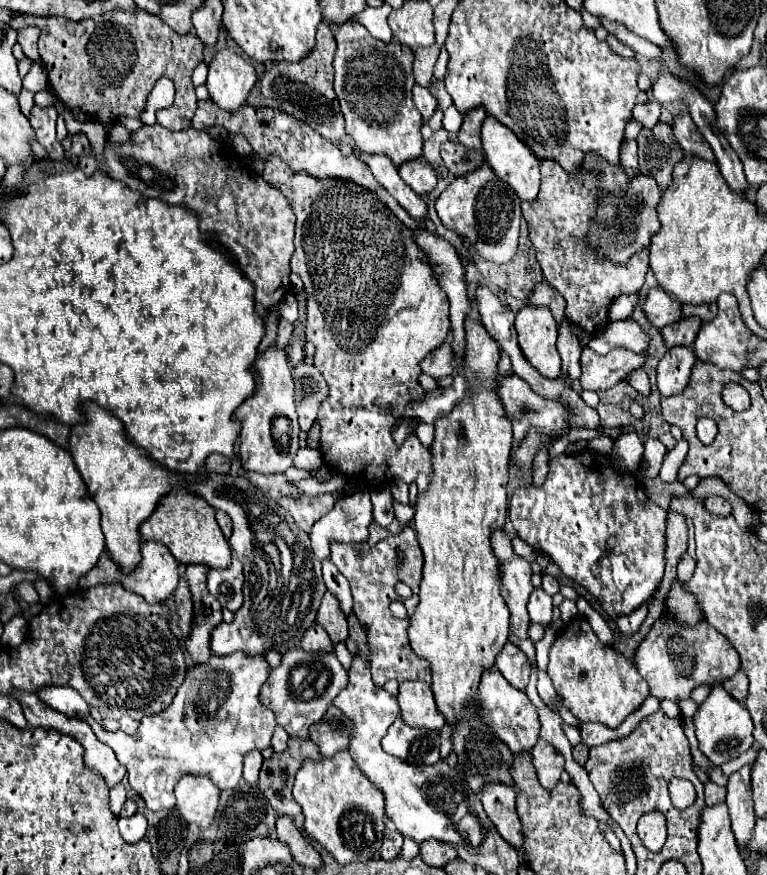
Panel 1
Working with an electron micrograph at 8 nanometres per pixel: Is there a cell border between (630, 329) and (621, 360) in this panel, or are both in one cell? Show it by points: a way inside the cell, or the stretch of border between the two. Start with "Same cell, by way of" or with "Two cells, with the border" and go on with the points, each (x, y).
Two cells, with the border (590, 338), (589, 347), (594, 352), (596, 352), (596, 354), (606, 355), (608, 352), (611, 352), (615, 347), (624, 347), (632, 352), (645, 353)

